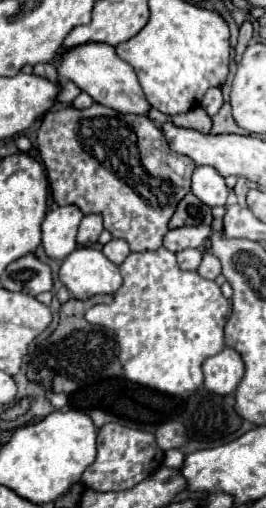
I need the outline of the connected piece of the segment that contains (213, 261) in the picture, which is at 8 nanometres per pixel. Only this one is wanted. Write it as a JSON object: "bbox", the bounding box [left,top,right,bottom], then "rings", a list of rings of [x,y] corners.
{"bbox":[198,253,220,279],"rings":[[[204,253],[204,259],[202,259],[200,267],[198,267],[198,273],[204,279],[216,279],[220,275],[220,261],[212,253]]]}

